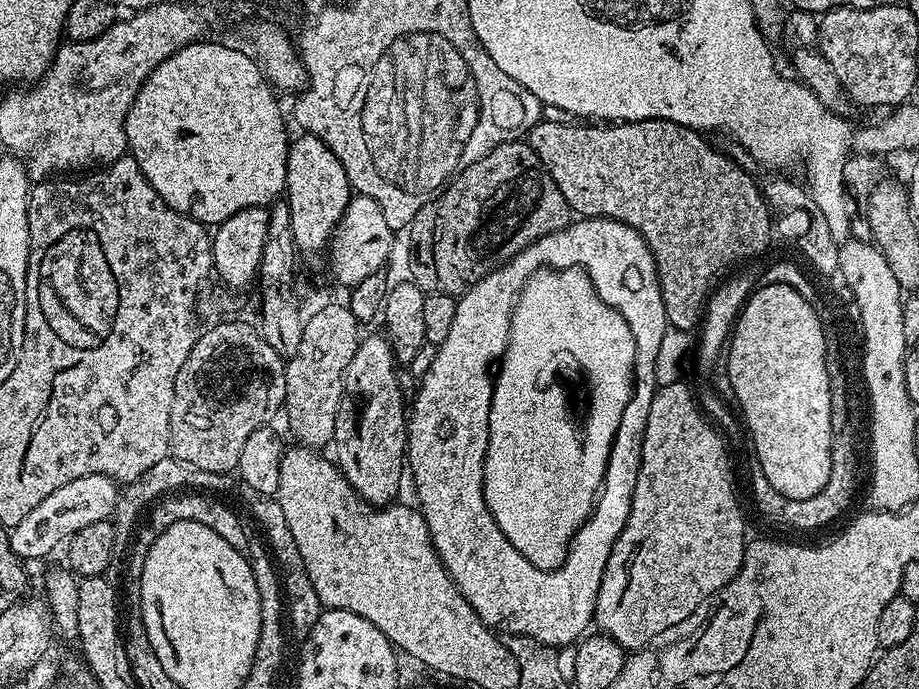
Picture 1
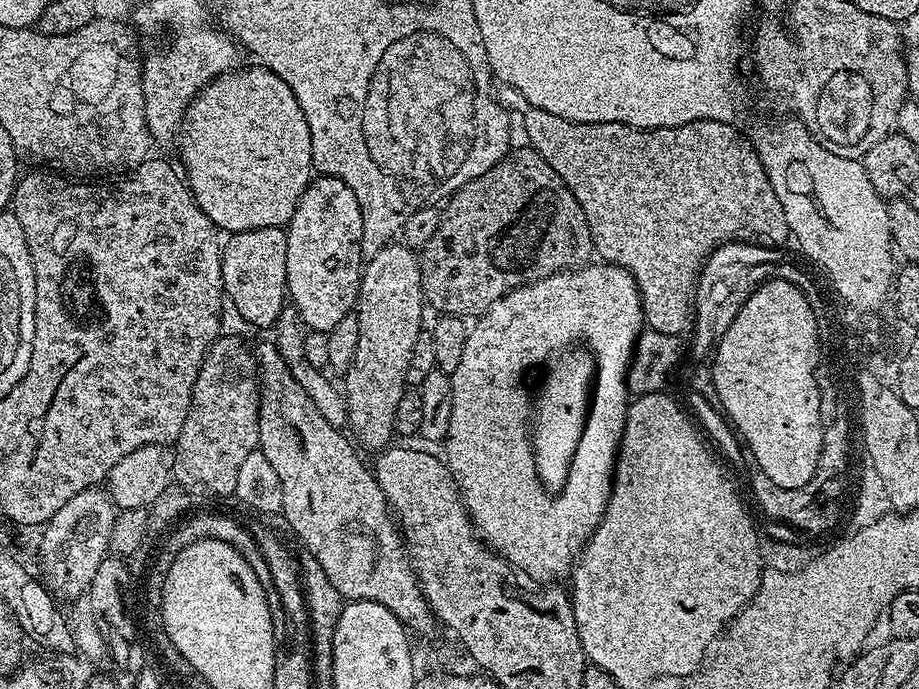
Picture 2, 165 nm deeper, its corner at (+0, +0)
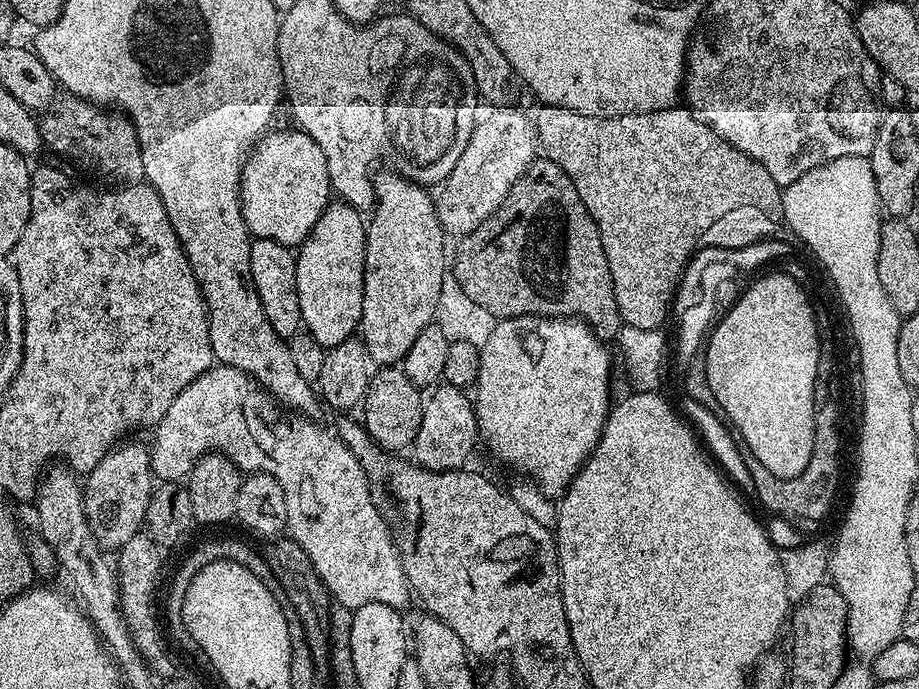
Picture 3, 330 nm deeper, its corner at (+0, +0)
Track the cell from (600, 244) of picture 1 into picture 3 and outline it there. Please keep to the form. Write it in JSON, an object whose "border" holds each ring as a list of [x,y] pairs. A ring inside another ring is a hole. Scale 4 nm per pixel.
{"border":[[[509,316],[496,322],[492,332],[480,348],[480,365],[478,376],[474,385],[474,403],[476,405],[476,431],[488,443],[488,448],[504,464],[517,468],[525,477],[531,478],[545,496],[559,498],[564,495],[568,484],[572,481],[580,467],[584,465],[588,455],[596,448],[600,441],[600,432],[604,429],[604,423],[608,421],[610,401],[612,396],[612,384],[608,379],[612,376],[612,360],[608,357],[605,341],[601,340],[589,325],[575,318],[557,318],[554,316]]]}

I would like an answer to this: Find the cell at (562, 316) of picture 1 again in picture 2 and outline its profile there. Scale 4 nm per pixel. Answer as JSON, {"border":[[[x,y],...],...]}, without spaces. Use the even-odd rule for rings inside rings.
{"border":[[[587,351],[572,352],[561,360],[555,360],[547,365],[548,373],[540,384],[540,393],[537,396],[535,393],[534,411],[530,416],[536,472],[548,490],[559,490],[566,482],[578,438],[582,438],[584,420],[590,407],[590,389],[594,384],[594,361]]]}

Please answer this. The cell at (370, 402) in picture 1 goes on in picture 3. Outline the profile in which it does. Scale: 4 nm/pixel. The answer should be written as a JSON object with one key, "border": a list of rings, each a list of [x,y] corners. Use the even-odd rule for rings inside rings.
{"border":[[[395,170],[387,171],[377,171],[374,176],[376,203],[371,209],[364,237],[364,293],[358,329],[368,348],[368,359],[376,366],[396,366],[403,361],[410,346],[414,346],[414,338],[418,338],[424,327],[437,319],[436,307],[444,292],[446,237],[438,222],[433,193],[428,193],[431,191],[425,185],[415,184]]]}

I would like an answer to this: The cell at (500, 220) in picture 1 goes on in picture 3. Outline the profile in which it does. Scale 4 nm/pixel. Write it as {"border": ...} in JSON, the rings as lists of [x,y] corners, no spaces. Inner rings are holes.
{"border":[[[537,158],[532,161],[532,165],[514,182],[510,194],[498,206],[498,210],[478,230],[474,230],[469,236],[463,237],[459,241],[460,249],[456,252],[456,280],[460,283],[460,288],[477,304],[480,308],[485,308],[487,315],[492,318],[507,318],[509,316],[554,316],[557,318],[575,318],[584,321],[593,332],[605,342],[615,341],[619,337],[622,327],[620,312],[616,309],[616,299],[614,298],[614,282],[610,278],[610,266],[606,262],[606,250],[602,250],[602,238],[598,234],[598,226],[594,218],[590,218],[590,210],[578,198],[578,190],[574,190],[574,182],[552,160],[547,158]]]}

